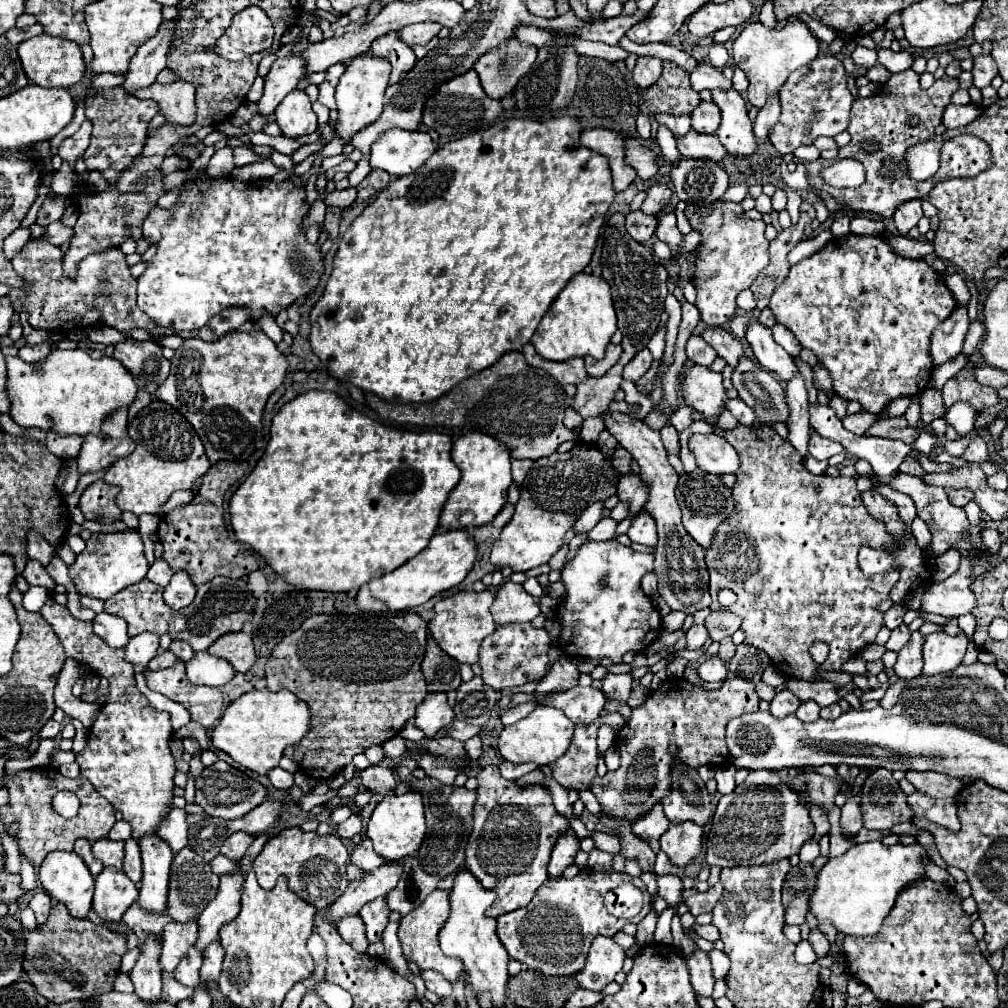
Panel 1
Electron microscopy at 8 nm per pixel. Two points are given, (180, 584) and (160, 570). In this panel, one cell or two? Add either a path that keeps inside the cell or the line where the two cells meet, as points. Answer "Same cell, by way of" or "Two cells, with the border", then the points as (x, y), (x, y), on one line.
Two cells, with the border (162, 589), (165, 589), (165, 586), (169, 585), (169, 582), (171, 581), (171, 578), (173, 577), (174, 573)

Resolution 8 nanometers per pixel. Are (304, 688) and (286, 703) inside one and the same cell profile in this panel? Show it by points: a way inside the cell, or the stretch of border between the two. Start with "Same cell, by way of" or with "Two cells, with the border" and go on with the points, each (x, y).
Two cells, with the border (267, 689), (273, 692), (278, 692), (282, 689), (290, 690), (297, 698), (300, 698), (309, 705), (311, 713), (309, 732), (299, 741)

